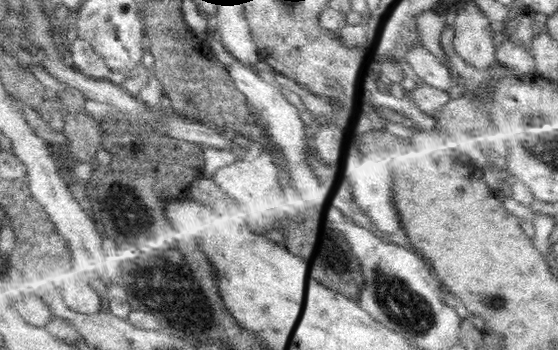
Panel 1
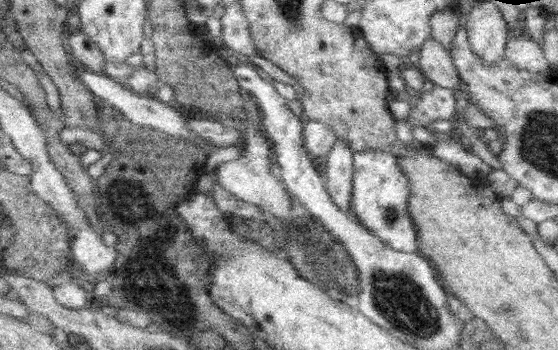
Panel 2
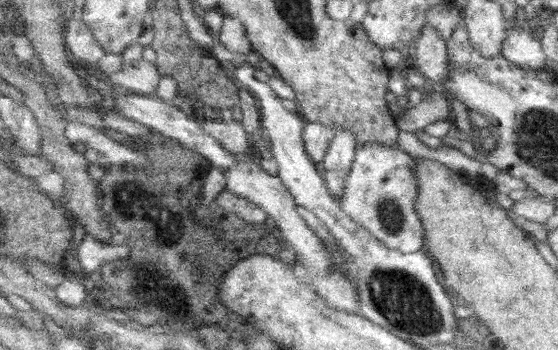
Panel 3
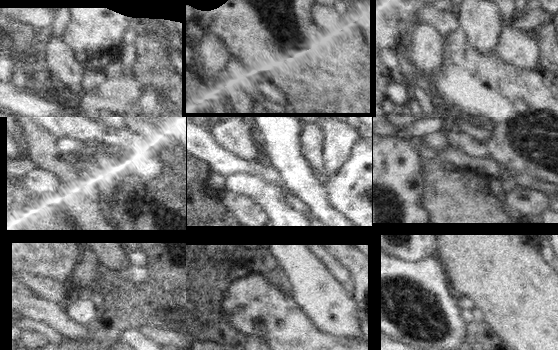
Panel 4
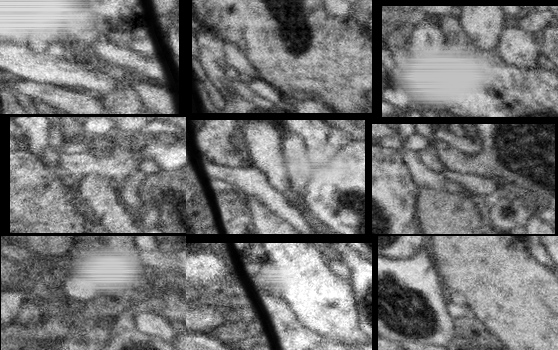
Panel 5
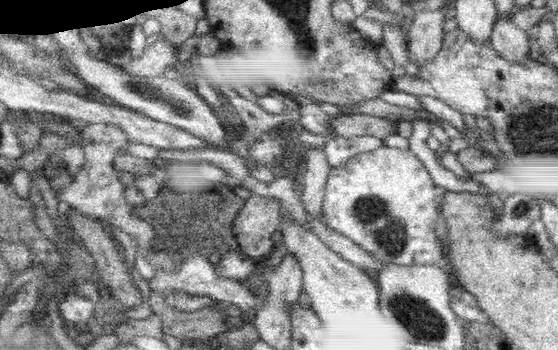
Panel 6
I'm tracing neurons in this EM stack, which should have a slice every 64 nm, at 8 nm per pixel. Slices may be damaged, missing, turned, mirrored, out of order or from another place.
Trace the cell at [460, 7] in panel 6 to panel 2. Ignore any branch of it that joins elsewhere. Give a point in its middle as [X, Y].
[489, 33]

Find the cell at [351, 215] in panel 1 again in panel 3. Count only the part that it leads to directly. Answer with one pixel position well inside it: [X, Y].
[339, 162]

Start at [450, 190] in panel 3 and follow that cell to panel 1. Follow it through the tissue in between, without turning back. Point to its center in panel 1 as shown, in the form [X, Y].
[478, 250]

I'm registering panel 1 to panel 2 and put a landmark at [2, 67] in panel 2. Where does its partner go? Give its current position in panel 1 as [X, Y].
[0, 71]

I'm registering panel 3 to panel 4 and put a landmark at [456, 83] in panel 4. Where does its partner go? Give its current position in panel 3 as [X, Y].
[457, 79]

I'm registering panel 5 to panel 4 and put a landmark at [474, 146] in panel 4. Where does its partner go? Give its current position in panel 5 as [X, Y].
[462, 162]

